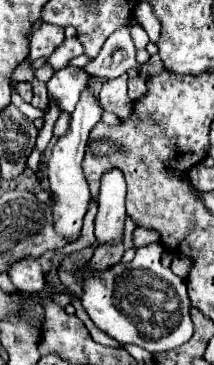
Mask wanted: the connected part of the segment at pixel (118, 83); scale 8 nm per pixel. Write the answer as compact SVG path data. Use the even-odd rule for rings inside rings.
M122 74L118 78L110 78L102 82L100 90L100 104L104 112L114 112L116 116L124 118L132 110L132 100L126 94L126 80L128 76Z

